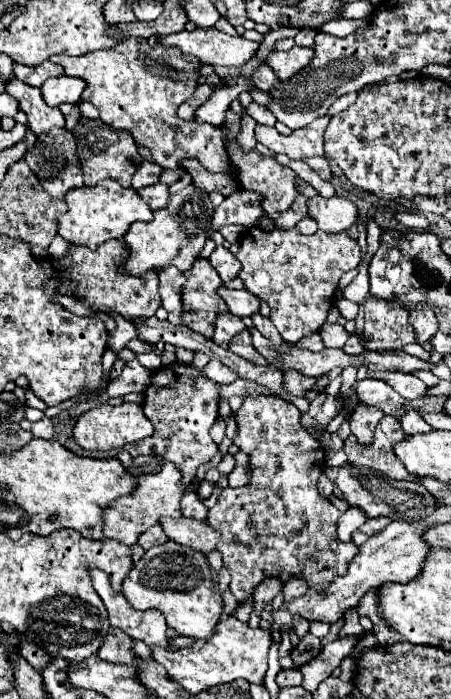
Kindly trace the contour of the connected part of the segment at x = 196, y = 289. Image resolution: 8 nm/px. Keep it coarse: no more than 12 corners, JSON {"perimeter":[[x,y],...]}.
{"perimeter":[[196,259],[184,275],[182,321],[212,339],[222,279]]}

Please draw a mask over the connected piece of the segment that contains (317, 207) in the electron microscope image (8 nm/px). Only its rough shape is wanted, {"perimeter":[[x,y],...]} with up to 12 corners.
{"perimeter":[[344,197],[308,199],[308,215],[328,233],[358,223],[358,207]]}

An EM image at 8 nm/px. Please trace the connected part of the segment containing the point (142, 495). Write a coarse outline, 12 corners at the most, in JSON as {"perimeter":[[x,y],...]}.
{"perimeter":[[136,457],[132,495],[108,507],[104,535],[134,545],[162,517],[182,517],[178,467]]}

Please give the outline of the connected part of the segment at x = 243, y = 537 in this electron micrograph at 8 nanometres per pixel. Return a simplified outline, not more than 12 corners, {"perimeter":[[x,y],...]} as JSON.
{"perimeter":[[242,397],[252,479],[208,511],[238,603],[326,589],[358,555],[300,411]]}

